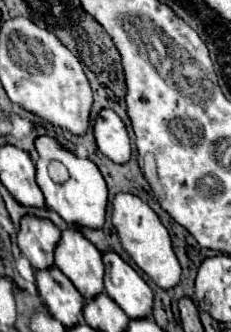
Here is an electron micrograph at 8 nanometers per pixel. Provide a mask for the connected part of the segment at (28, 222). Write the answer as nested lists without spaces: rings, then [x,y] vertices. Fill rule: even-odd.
[[[24,215],[18,229],[18,247],[30,259],[34,269],[46,269],[54,263],[54,247],[60,239],[60,229],[44,217]]]

